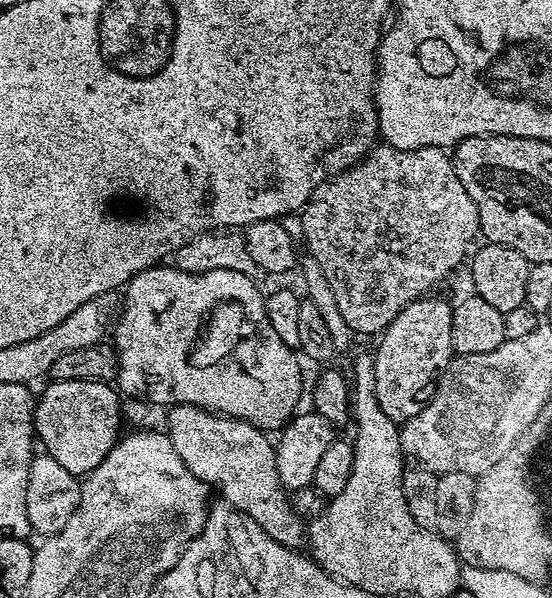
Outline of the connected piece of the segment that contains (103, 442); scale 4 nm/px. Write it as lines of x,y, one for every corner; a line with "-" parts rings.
64,380
51,381
49,385
42,395
37,395
34,407
37,441
41,449
68,472
77,476
90,474
120,437
118,425
122,422
123,399
110,382

